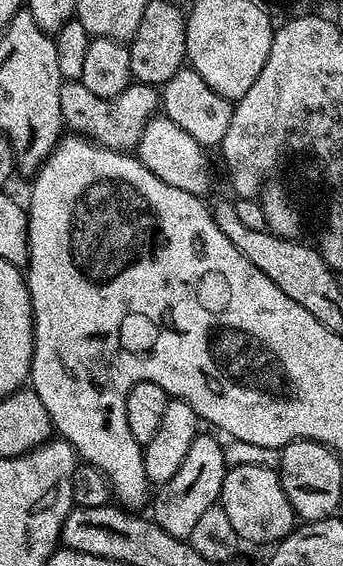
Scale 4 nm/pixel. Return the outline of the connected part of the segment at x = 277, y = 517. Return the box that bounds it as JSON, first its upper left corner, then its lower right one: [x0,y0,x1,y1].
[221,466,297,545]

